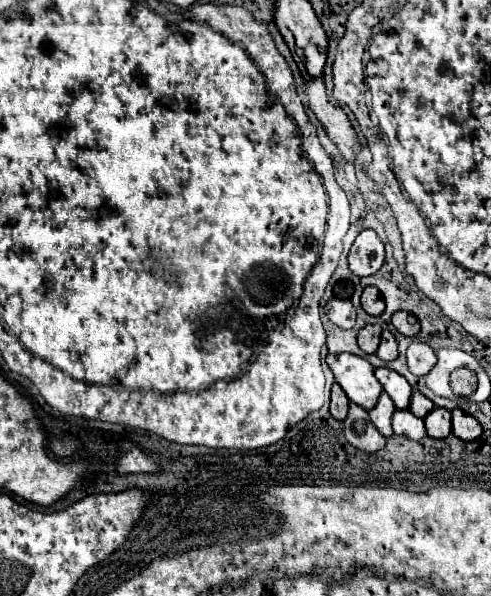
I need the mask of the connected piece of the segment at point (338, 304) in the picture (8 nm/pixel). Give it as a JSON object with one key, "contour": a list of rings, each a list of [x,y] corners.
{"contour":[[[330,299],[326,303],[326,315],[334,325],[342,329],[352,329],[356,323],[356,309],[348,299]]]}

